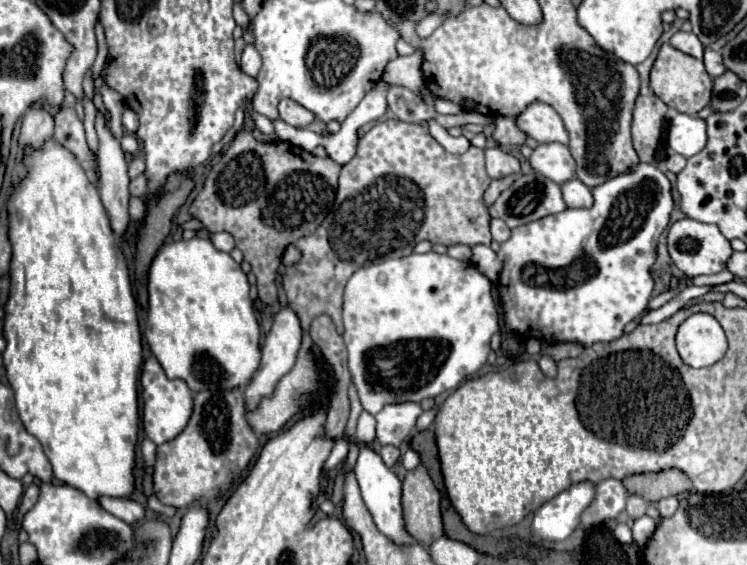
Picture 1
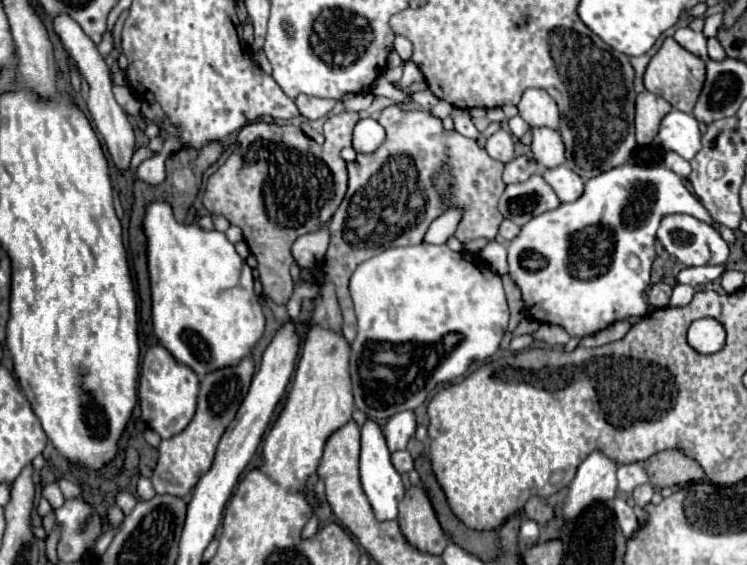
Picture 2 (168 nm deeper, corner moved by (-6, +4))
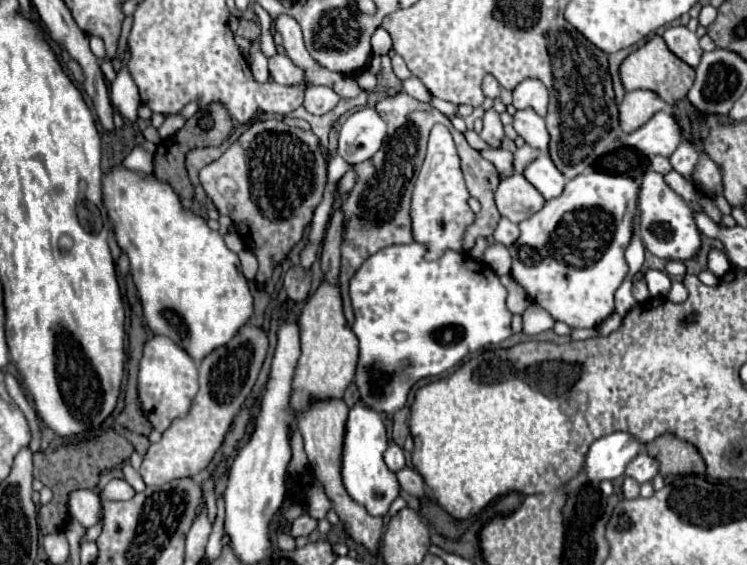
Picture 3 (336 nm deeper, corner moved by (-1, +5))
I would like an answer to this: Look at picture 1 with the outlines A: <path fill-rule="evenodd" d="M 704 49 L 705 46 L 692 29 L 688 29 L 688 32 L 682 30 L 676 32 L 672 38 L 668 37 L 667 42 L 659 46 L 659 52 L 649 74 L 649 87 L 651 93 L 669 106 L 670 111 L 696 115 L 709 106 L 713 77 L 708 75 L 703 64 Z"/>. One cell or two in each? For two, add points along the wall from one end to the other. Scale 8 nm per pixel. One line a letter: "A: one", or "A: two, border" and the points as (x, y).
A: two, border (667, 40), (674, 47), (702, 60)

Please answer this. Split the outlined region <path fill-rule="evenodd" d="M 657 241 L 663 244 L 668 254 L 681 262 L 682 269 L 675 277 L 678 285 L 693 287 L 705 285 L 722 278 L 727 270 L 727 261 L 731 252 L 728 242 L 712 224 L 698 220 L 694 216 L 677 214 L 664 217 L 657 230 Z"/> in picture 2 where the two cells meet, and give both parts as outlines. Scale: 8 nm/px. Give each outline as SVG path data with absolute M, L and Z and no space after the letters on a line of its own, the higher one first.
M688 214L666 216L657 230L657 241L663 244L666 252L676 257L682 266L714 266L727 263L731 249L722 234L712 224L698 220Z
M727 263L714 266L685 267L682 266L679 274L676 275L676 281L682 285L698 287L710 282L714 282L717 278L722 278L727 270Z

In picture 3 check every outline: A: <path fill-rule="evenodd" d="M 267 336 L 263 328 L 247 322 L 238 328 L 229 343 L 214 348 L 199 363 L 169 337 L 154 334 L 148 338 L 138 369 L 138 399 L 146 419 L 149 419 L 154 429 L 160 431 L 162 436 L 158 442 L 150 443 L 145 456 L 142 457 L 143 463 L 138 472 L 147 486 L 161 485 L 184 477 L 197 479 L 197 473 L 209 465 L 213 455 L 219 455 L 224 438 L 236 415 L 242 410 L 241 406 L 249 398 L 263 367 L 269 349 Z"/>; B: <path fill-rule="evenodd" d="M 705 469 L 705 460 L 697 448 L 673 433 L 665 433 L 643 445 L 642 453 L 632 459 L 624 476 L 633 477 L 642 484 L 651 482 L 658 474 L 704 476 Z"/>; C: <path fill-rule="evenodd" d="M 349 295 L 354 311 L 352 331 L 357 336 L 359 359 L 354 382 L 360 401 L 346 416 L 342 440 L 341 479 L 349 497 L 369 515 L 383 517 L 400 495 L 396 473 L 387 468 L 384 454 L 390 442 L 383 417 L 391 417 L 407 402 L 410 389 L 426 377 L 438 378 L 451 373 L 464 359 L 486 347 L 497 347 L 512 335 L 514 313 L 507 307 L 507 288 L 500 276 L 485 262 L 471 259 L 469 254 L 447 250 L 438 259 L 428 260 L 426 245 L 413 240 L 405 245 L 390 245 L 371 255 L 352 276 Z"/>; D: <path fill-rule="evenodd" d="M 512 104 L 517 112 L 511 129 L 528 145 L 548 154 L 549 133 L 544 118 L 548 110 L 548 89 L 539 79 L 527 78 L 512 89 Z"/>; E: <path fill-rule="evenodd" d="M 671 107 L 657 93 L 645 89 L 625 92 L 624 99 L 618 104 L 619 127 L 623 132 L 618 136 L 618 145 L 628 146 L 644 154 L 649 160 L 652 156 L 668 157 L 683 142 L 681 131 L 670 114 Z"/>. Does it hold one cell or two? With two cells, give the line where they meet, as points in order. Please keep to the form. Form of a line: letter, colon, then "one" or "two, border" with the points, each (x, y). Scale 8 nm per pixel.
A: two, border (198, 363), (197, 391), (188, 406), (188, 410), (184, 415), (175, 418), (162, 434)
B: two, border (643, 448), (659, 463), (659, 473)
C: two, border (360, 399), (371, 407), (383, 416)
D: two, border (517, 110), (529, 107), (543, 118)
E: two, border (668, 111), (666, 109), (659, 110), (636, 129), (623, 133)

